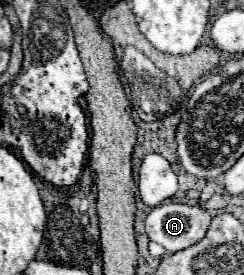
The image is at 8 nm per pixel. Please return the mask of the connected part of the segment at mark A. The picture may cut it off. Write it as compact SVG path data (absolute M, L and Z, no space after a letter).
M161 204L147 216L145 232L149 240L161 244L169 254L173 254L199 242L207 232L209 222L211 214L201 206Z

